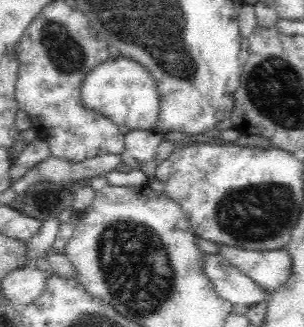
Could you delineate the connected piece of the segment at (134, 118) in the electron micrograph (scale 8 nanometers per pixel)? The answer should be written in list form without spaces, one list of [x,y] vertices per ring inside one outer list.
[[[130,58],[107,59],[105,62],[96,66],[87,76],[83,78],[81,84],[81,101],[85,107],[109,118],[123,134],[133,130],[153,131],[159,118],[159,91],[153,75],[145,70],[143,65],[133,62]]]

